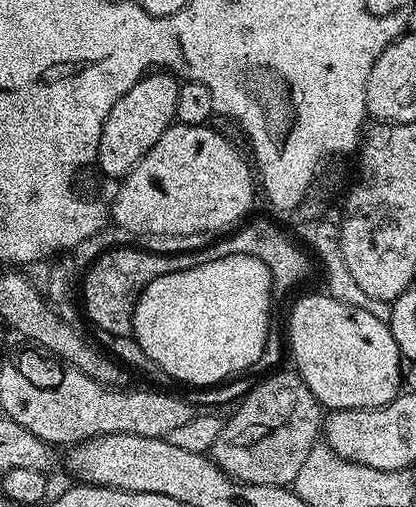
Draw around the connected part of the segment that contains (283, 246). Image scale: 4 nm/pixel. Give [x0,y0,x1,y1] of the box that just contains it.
[93,218,310,300]

